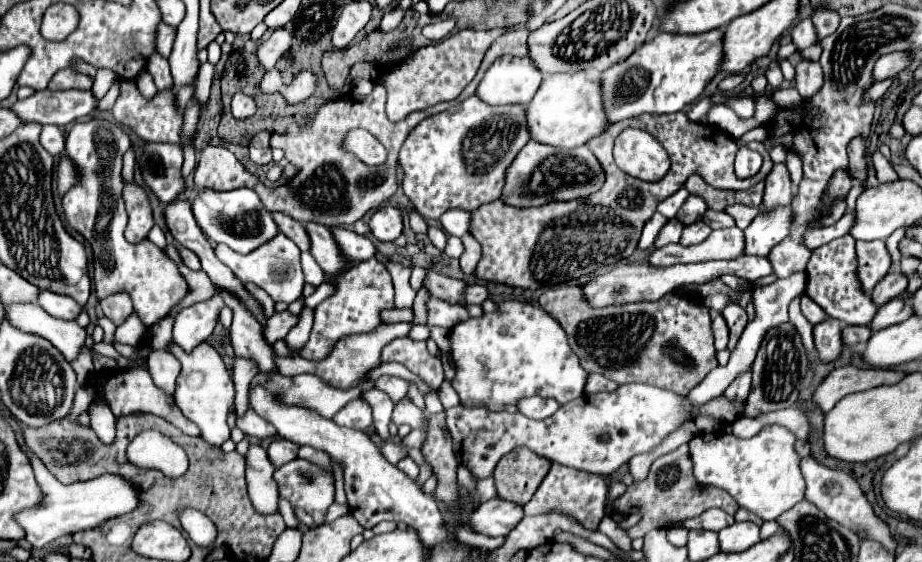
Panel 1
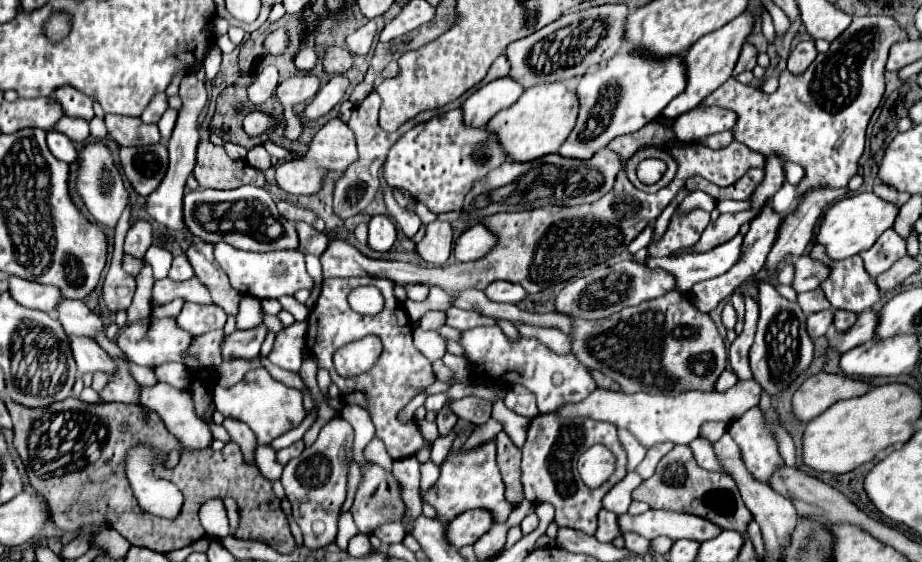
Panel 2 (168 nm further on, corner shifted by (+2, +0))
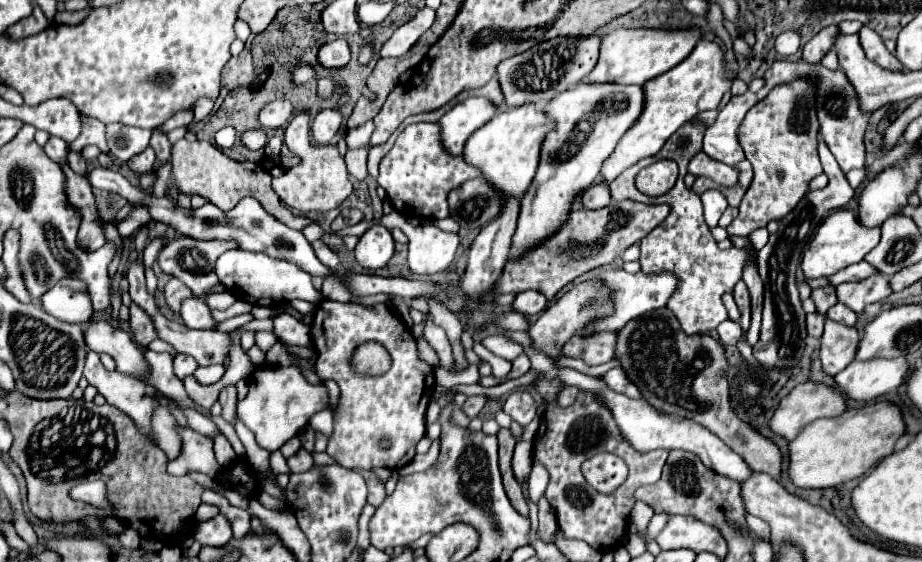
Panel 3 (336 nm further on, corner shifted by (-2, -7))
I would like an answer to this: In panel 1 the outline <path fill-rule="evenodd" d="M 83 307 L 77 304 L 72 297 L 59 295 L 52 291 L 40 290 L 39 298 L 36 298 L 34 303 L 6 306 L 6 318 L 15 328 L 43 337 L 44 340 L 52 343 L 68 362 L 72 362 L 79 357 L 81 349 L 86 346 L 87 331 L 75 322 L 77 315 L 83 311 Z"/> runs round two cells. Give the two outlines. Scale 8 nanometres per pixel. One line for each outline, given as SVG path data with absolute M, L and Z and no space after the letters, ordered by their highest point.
M40 290L39 298L36 298L36 302L49 315L65 321L77 319L77 315L83 311L84 307L77 304L72 297L46 290Z
M37 302L6 306L6 318L15 328L19 328L21 331L27 333L34 333L36 336L41 336L44 340L52 343L52 345L65 356L68 362L77 359L79 353L82 351L81 349L86 346L87 331L85 331L85 328L80 327L75 320L65 321L64 319L49 315Z

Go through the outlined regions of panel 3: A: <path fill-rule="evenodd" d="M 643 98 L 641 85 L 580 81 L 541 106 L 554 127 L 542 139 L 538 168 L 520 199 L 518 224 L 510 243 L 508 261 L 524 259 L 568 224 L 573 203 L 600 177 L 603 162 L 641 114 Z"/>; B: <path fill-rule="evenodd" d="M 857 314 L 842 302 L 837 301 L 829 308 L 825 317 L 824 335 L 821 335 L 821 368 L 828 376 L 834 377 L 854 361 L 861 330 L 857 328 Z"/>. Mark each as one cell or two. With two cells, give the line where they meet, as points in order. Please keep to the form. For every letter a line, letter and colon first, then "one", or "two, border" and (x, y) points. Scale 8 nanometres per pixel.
A: one
B: two, border (826, 317), (844, 325), (856, 327)

